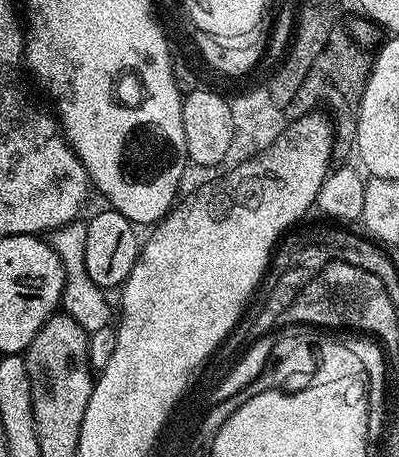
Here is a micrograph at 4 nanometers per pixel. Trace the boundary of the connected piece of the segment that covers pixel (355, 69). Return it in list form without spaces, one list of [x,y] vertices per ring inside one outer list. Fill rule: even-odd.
[[[340,28],[337,34],[336,31],[329,33],[326,48],[322,48],[318,60],[314,60],[314,68],[306,72],[306,80],[302,80],[298,92],[294,92],[294,100],[290,100],[289,119],[301,118],[321,108],[330,115],[333,132],[331,161],[333,167],[347,166],[353,161],[354,154],[350,148],[356,145],[356,121],[360,115],[360,97],[371,73],[372,58],[369,51],[361,48],[348,35],[347,29]]]

